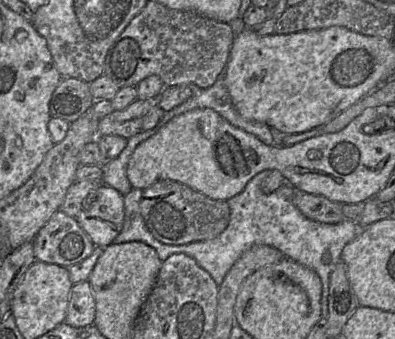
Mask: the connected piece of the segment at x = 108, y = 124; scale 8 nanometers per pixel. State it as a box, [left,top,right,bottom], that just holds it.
[99,95,160,139]

